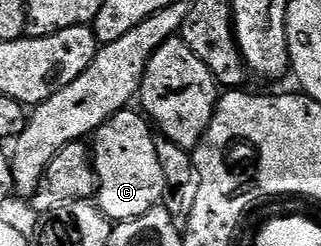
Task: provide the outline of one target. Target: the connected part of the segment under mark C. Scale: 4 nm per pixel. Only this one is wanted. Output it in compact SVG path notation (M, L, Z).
M127 108L116 112L92 135L92 161L98 178L96 201L102 213L114 224L144 216L144 212L163 201L166 193L164 171L156 156L155 131L151 123L135 110Z

